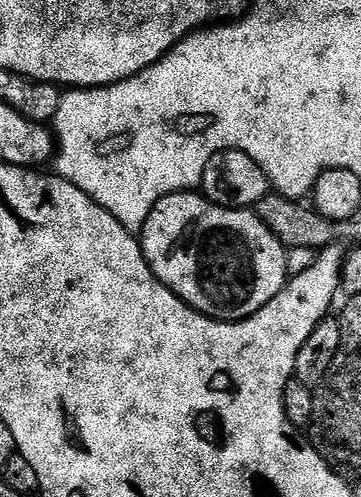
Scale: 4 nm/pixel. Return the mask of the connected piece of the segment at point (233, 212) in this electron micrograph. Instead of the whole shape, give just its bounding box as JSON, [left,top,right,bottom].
[140,191,287,321]

